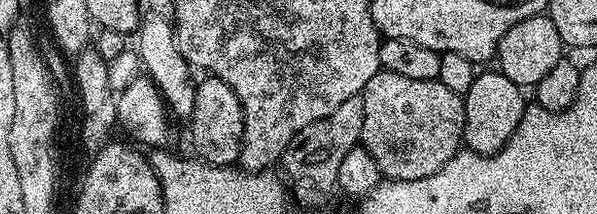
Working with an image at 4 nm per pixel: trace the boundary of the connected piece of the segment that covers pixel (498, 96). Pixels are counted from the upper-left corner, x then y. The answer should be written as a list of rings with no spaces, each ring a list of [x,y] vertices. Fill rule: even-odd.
[[[492,68],[477,73],[470,92],[462,95],[464,99],[464,141],[463,145],[473,154],[497,154],[514,136],[518,124],[524,115],[525,91],[508,77]]]

